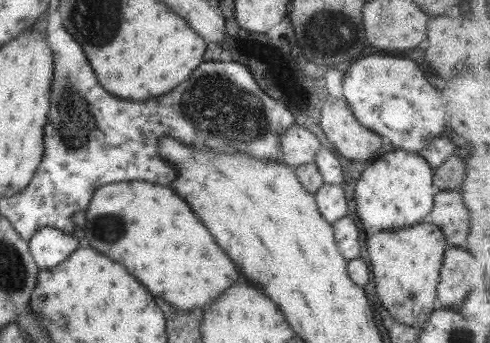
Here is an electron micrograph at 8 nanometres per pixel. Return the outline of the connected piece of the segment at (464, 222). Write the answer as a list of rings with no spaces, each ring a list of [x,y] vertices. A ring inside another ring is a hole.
[[[440,192],[433,195],[433,205],[431,212],[428,214],[428,220],[424,218],[424,222],[432,222],[434,226],[442,226],[442,234],[448,242],[448,246],[458,246],[458,248],[466,248],[466,238],[469,233],[469,213],[464,206],[460,192]]]

